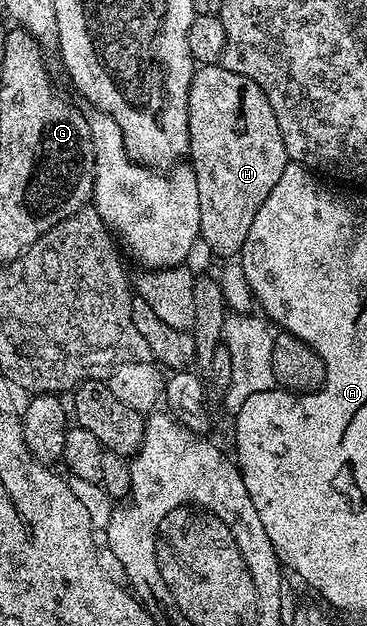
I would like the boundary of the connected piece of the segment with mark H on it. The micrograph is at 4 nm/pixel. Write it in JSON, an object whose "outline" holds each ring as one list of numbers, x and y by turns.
{"outline":[[201,64,194,69,187,108,189,109,187,158,195,172,195,180,199,184,200,241,206,242,217,254,240,255,247,240,247,232,251,232,251,224,255,224,255,212,263,208,263,200,271,196,271,188,279,184,279,176,283,176,283,168,289,162,289,153,285,150,283,136,275,120,275,112,267,96,259,88,259,84,255,84,255,80,231,72,220,64]]}

